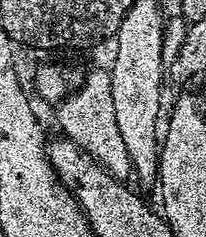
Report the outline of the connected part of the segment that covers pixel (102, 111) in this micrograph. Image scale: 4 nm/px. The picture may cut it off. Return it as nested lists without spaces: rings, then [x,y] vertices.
[[[106,69],[91,70],[79,91],[68,93],[58,103],[59,126],[64,135],[76,142],[90,158],[99,163],[114,178],[127,180],[132,177],[129,151],[125,149],[121,128],[117,128],[117,115],[113,112],[113,88],[111,76]]]

